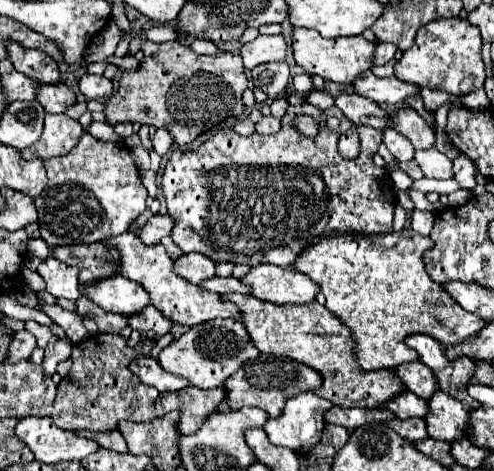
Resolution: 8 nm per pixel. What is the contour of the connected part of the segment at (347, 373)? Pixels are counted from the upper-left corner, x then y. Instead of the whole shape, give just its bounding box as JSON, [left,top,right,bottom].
[226,293,406,409]

